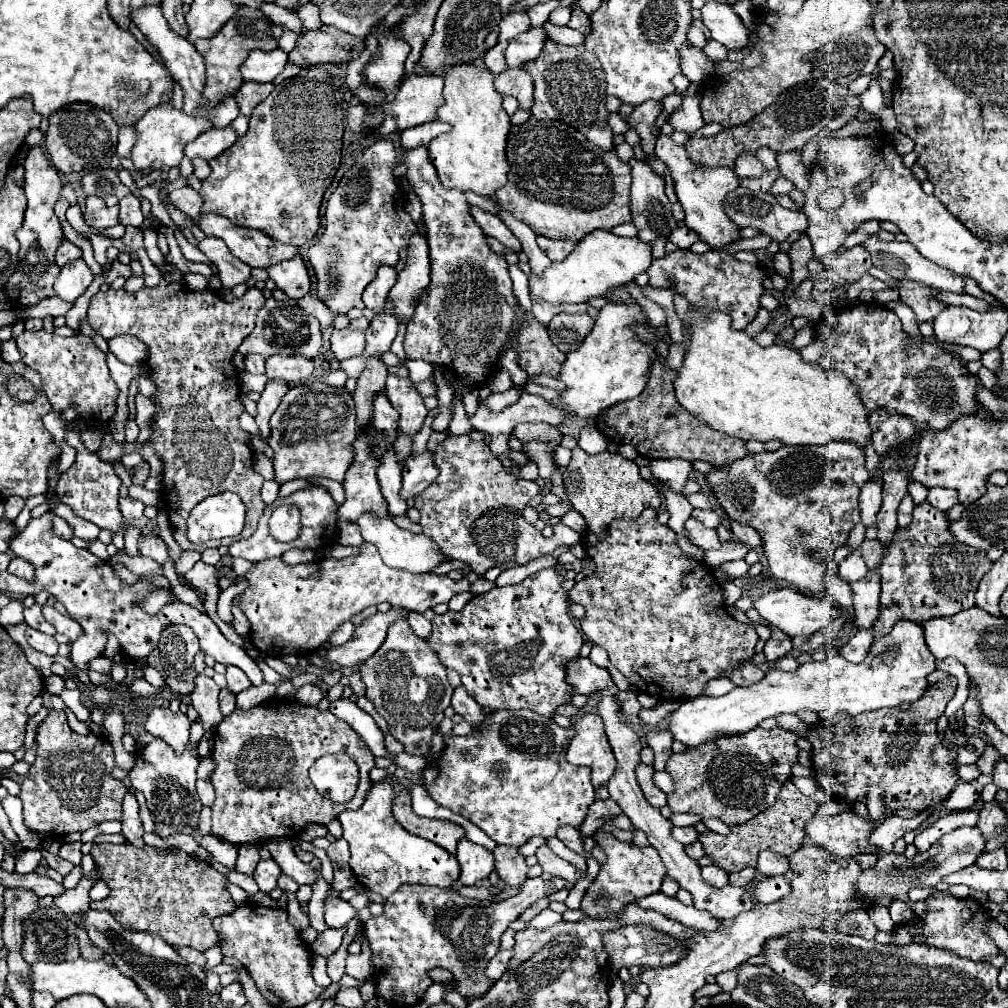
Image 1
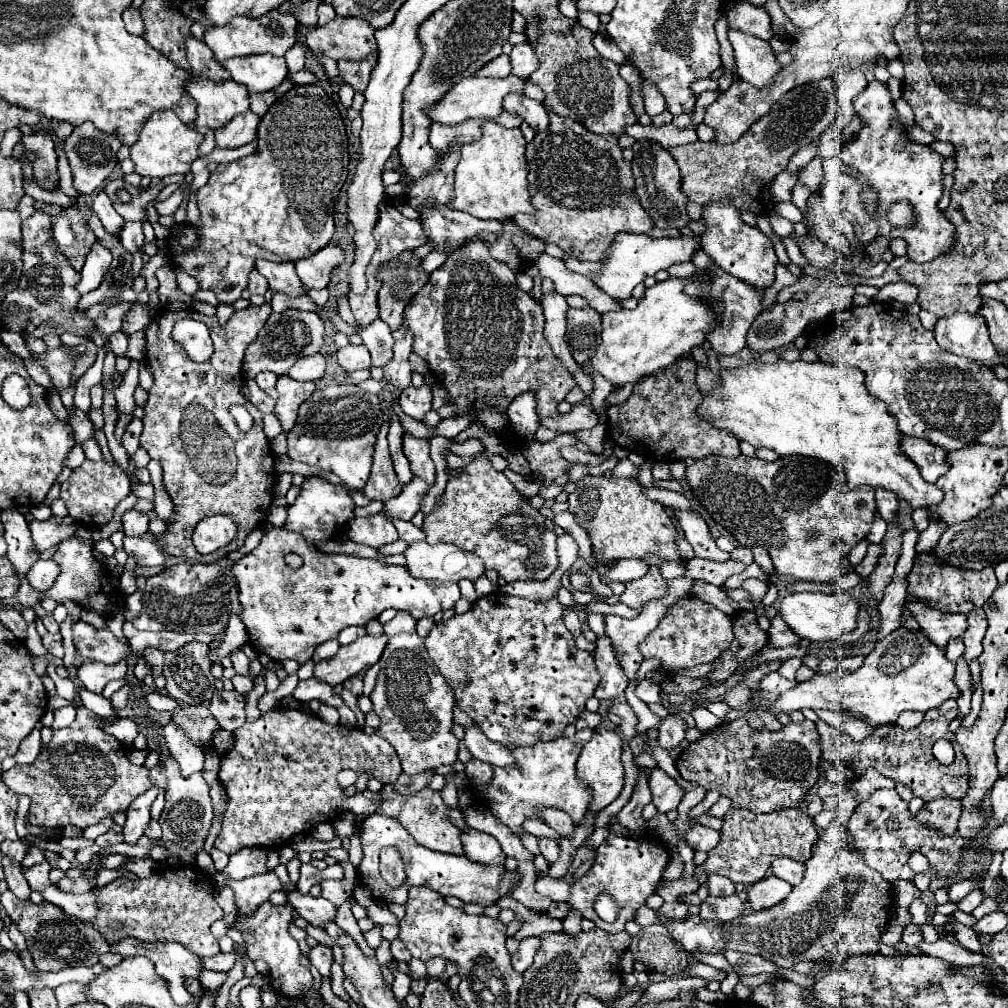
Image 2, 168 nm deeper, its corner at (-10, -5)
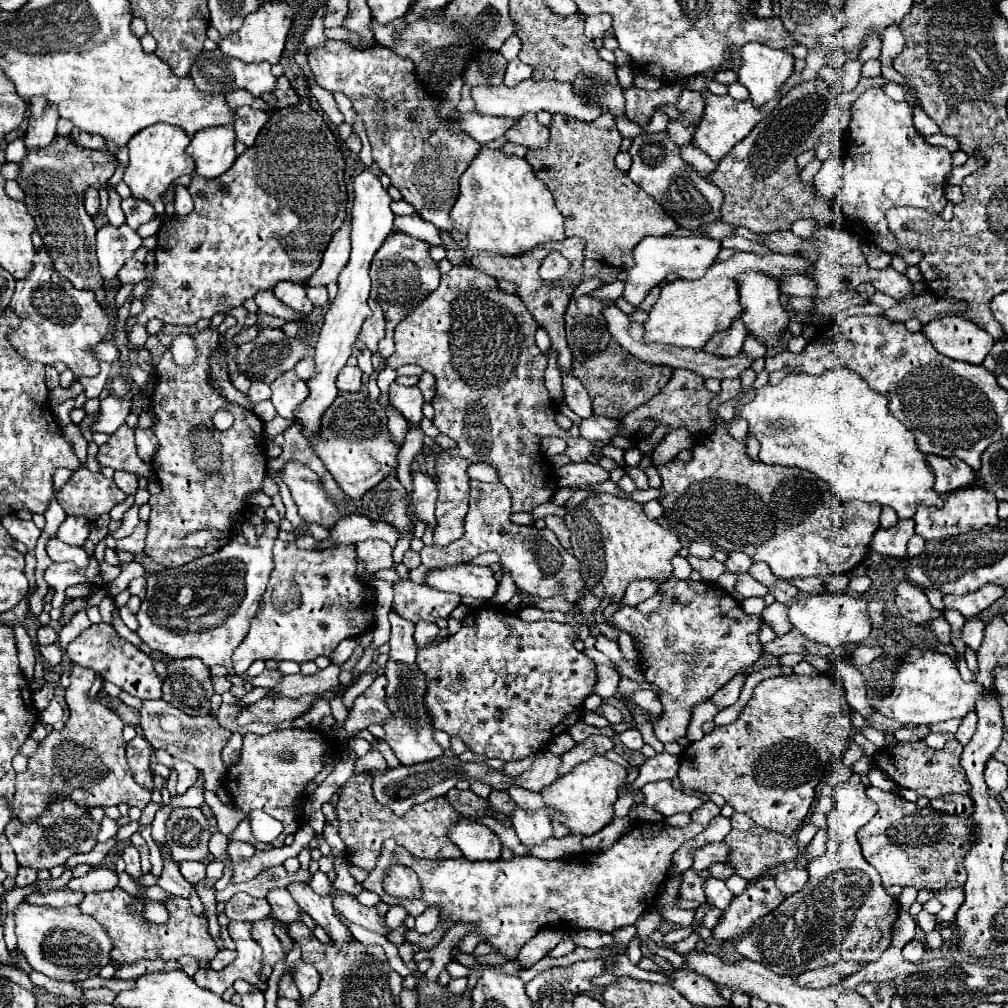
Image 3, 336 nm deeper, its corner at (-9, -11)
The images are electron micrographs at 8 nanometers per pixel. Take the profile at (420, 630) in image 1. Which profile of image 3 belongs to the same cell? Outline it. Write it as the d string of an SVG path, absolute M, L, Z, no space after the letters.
M417 622L415 624L415 632L413 632L413 638L417 642L417 646L425 646L429 642L433 642L439 634L439 626L433 624L433 622Z

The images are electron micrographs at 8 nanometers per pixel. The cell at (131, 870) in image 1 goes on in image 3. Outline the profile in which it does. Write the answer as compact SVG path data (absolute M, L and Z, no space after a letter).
M115 888L111 892L91 892L83 898L79 904L83 914L95 916L115 942L115 948L111 952L111 964L115 968L123 964L135 964L139 960L153 960L153 958L163 958L163 960L179 960L185 954L195 956L197 960L213 960L215 954L219 952L213 938L207 932L207 920L199 918L193 910L189 900L171 896L169 902L165 902L169 910L169 922L163 926L153 926L143 922L143 904L139 898L129 896L121 888Z

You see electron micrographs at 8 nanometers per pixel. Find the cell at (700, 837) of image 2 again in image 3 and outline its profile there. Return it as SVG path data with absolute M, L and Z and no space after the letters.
M725 842L719 844L707 844L699 850L695 850L695 870L707 870L715 862L727 862L729 860L729 846Z

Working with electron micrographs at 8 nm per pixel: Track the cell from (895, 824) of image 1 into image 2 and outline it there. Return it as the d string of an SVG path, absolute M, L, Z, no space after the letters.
M940 798L936 802L928 802L916 814L916 822L930 826L938 834L956 834L960 820L960 802L952 802L952 798Z

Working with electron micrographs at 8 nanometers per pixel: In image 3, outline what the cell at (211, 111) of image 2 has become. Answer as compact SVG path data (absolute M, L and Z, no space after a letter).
M233 126L205 128L197 132L191 144L187 146L187 154L195 160L195 174L213 180L227 172L237 158L233 144Z

